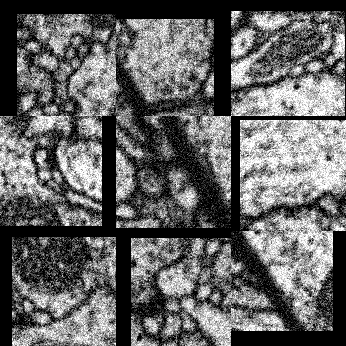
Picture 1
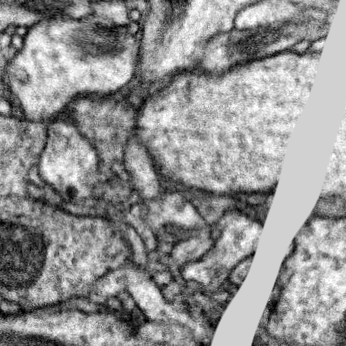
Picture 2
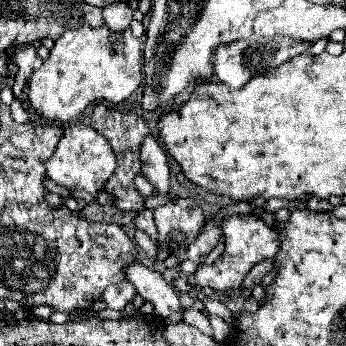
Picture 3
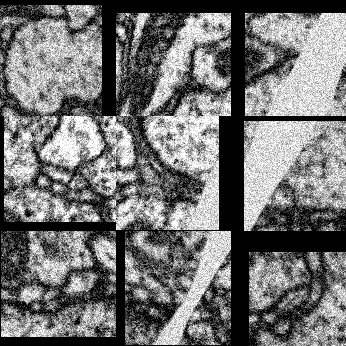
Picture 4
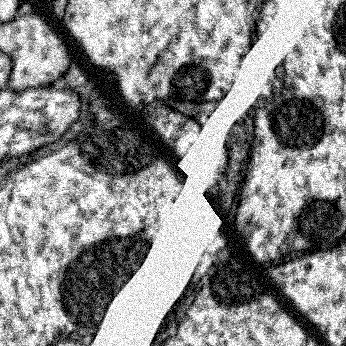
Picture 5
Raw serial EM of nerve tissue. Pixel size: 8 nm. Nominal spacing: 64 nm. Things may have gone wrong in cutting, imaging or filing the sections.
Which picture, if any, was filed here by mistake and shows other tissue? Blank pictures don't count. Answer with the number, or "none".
5

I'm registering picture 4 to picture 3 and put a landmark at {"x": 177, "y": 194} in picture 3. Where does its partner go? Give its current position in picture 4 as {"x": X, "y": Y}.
{"x": 146, "y": 183}

